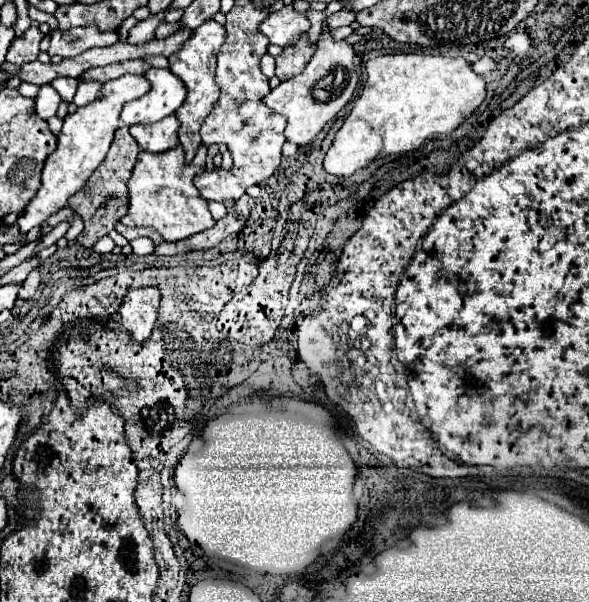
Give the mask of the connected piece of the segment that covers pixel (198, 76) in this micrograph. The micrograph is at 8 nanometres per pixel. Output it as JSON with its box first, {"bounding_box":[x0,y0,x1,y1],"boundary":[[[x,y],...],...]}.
{"bounding_box":[168,20,226,162],"boundary":[[[210,20],[194,30],[192,38],[188,42],[184,42],[184,46],[178,54],[168,58],[170,70],[186,84],[186,90],[188,90],[188,96],[186,96],[182,108],[178,108],[178,112],[176,112],[176,118],[180,120],[178,140],[180,140],[180,146],[184,148],[186,162],[190,162],[196,156],[196,150],[200,146],[200,126],[202,126],[204,118],[208,116],[210,108],[214,106],[214,100],[218,100],[218,96],[220,96],[220,88],[214,82],[214,70],[216,70],[216,54],[218,54],[220,46],[224,44],[224,40],[226,40],[224,26]]]}

